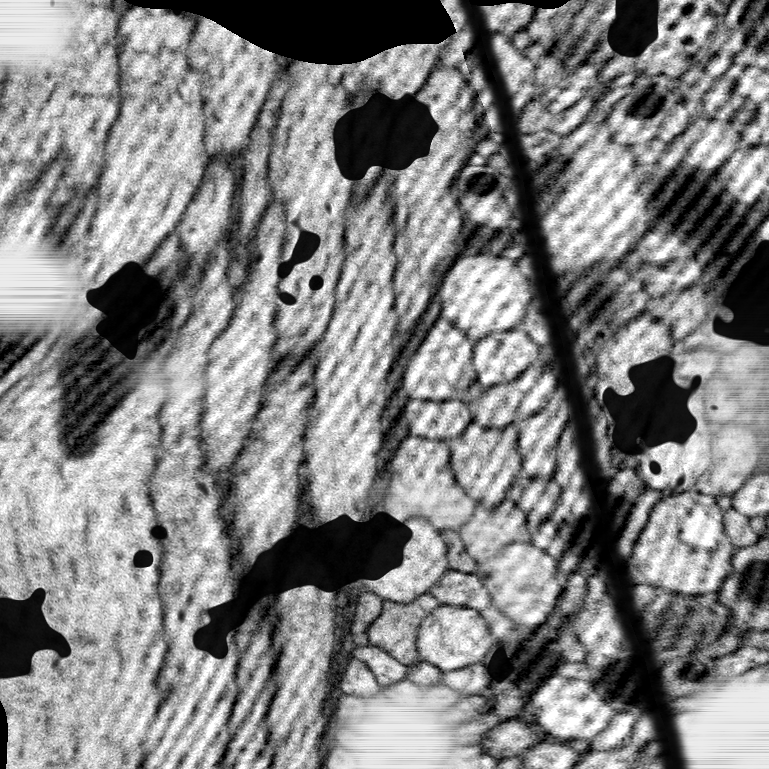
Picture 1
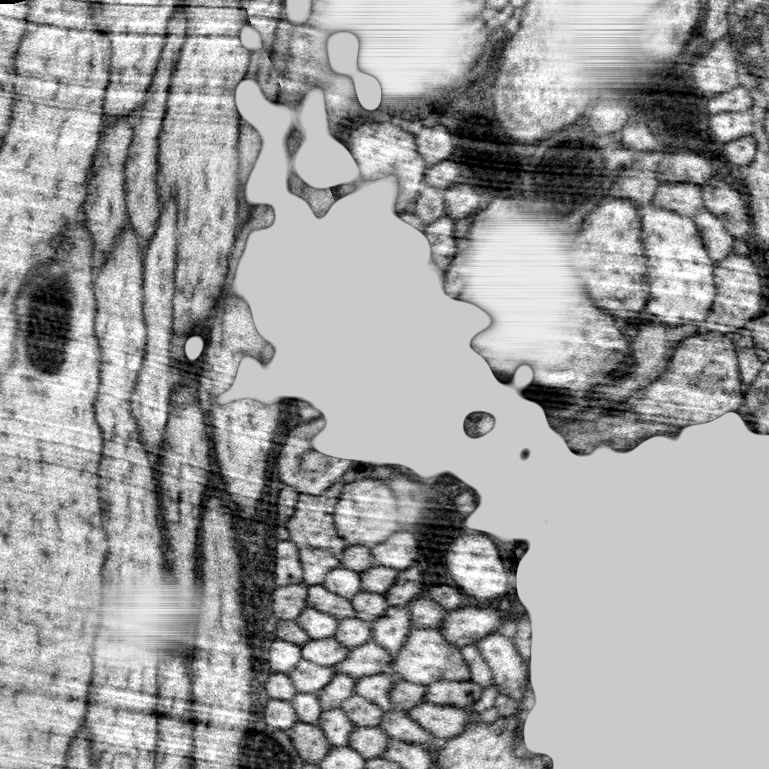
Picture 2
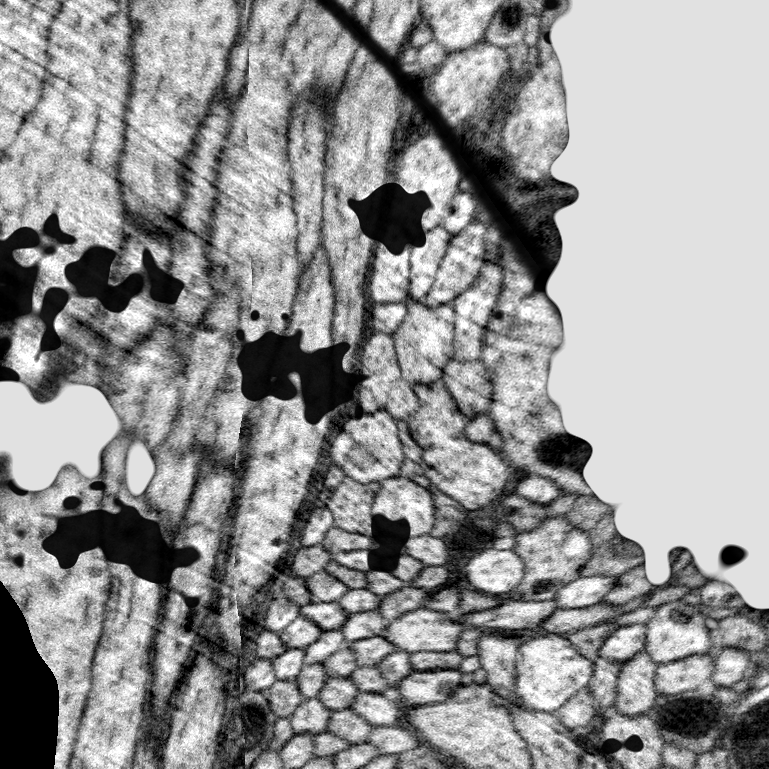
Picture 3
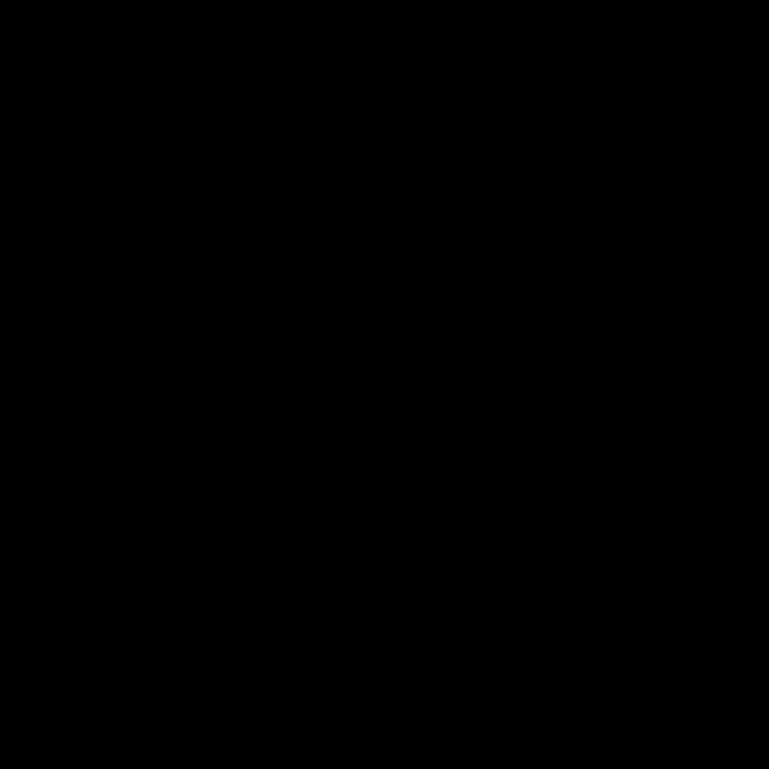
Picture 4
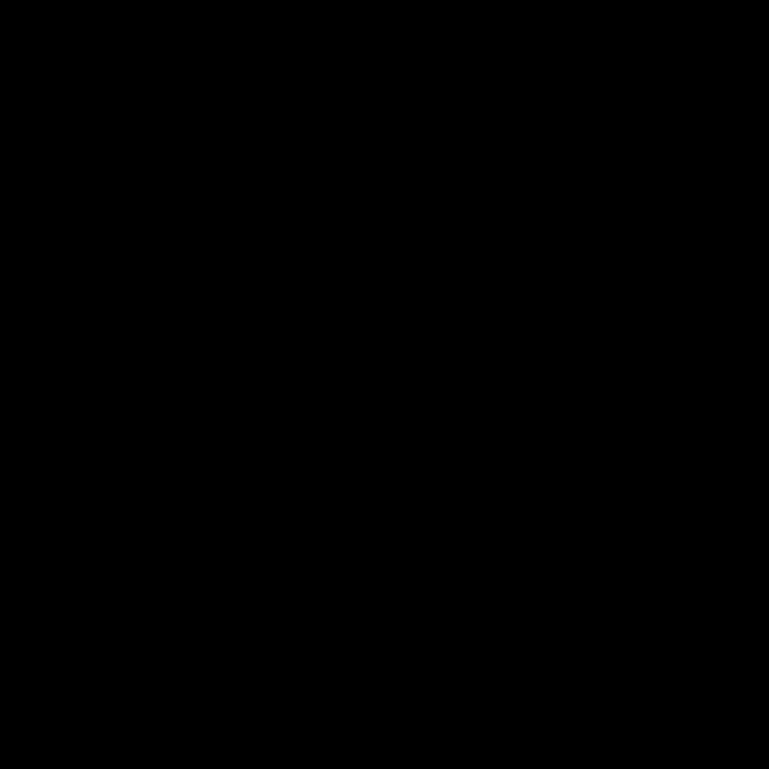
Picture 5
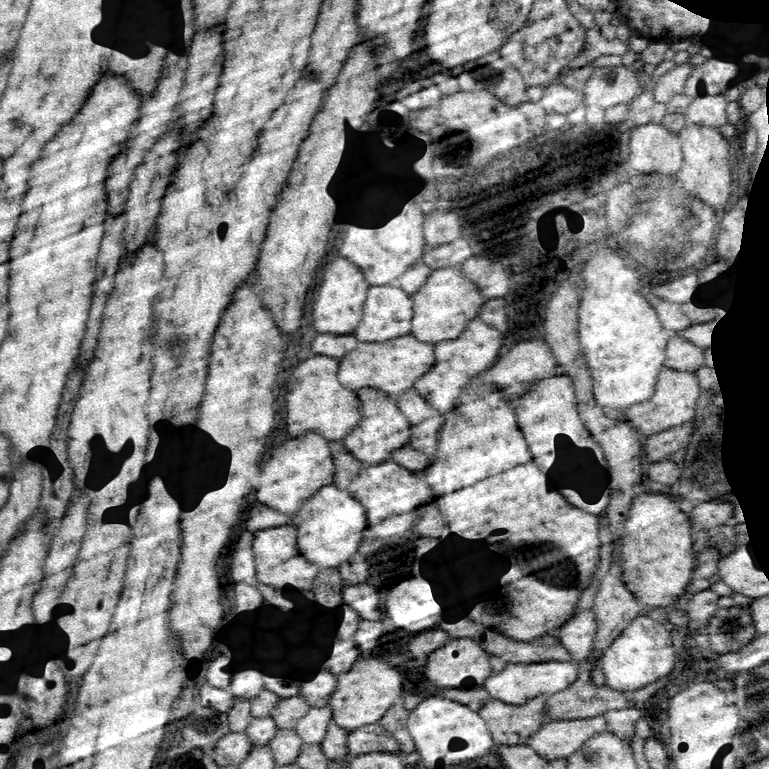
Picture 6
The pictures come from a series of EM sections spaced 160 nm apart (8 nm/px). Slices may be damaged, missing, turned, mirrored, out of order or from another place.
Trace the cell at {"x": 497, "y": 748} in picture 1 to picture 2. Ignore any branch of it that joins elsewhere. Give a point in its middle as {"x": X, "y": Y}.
{"x": 468, "y": 626}

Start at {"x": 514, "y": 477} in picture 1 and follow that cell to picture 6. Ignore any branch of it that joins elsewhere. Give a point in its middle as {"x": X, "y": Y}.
{"x": 394, "y": 367}

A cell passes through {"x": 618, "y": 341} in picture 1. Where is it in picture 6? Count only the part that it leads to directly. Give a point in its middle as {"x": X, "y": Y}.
{"x": 548, "y": 415}

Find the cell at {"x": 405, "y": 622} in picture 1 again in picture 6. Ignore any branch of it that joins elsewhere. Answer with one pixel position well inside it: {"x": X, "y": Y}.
{"x": 278, "y": 564}

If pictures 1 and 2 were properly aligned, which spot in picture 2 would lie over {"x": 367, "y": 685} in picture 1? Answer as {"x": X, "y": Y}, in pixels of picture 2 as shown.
{"x": 289, "y": 576}

